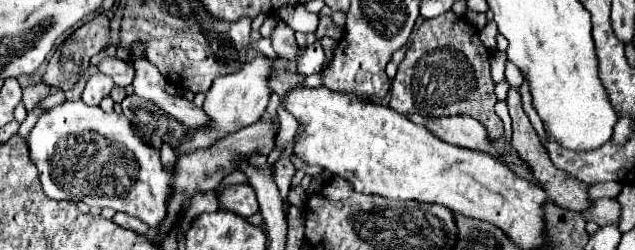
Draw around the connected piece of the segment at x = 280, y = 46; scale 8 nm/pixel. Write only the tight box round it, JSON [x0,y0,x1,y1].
[271,22,297,60]

